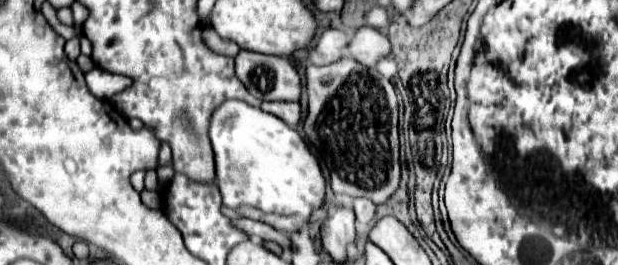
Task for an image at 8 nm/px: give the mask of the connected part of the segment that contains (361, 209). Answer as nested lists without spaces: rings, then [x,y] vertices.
[[[356,197],[354,199],[354,211],[356,211],[358,223],[370,223],[374,219],[376,205],[370,199],[366,199],[366,197]]]

